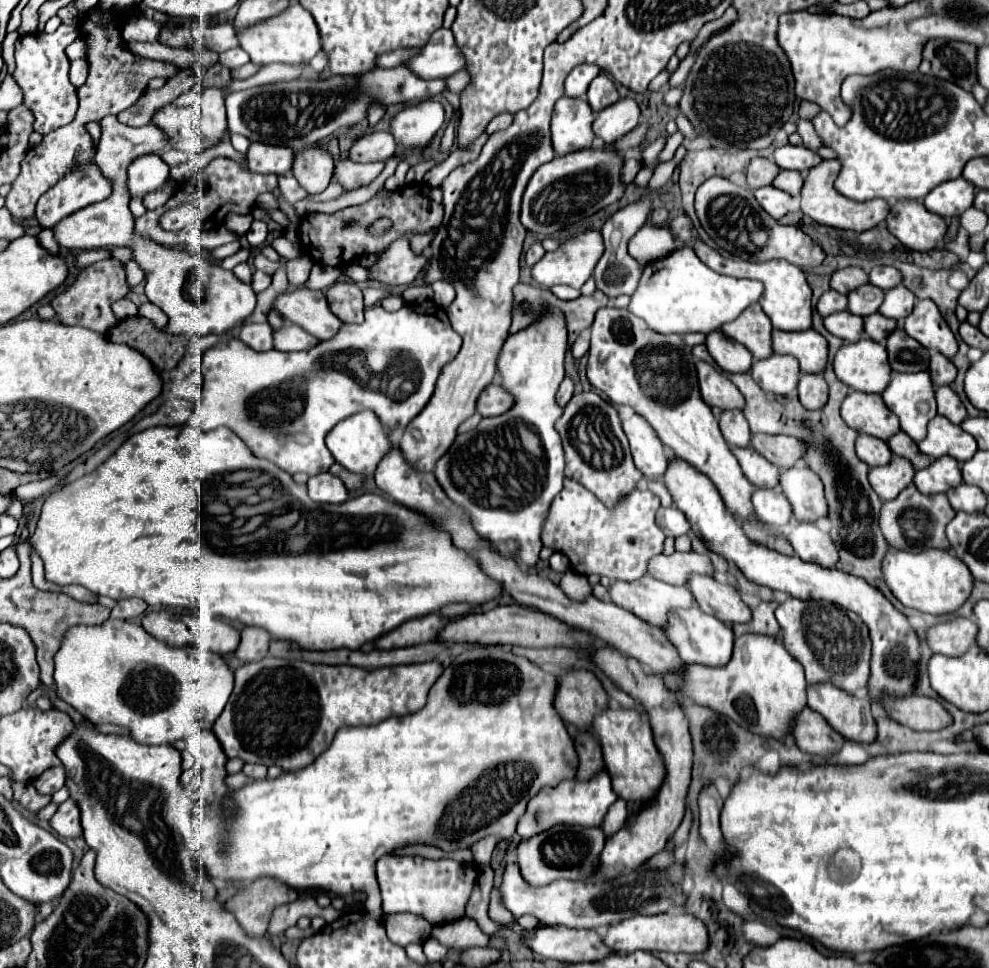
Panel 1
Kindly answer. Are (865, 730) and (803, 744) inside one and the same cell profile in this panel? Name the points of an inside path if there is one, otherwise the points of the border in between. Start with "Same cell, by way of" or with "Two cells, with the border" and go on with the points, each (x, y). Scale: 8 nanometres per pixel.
Two cells, with the border (807, 705), (811, 710), (821, 714), (829, 723), (829, 726), (841, 734), (843, 738), (846, 738), (846, 740)

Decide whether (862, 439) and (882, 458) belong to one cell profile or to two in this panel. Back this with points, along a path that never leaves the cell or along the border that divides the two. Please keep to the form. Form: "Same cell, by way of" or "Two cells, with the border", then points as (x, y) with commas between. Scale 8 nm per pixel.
Same cell, by way of (881, 445)

